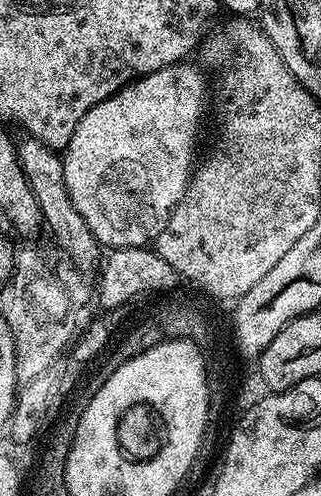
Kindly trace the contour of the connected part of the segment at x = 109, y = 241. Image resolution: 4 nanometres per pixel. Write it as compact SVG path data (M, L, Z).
M183 61L156 73L141 75L80 117L72 141L68 141L62 155L64 185L76 213L84 217L88 229L92 229L94 238L103 248L153 244L166 228L174 206L184 197L196 166L194 150L198 147L198 130L206 111L207 72L198 67Z

